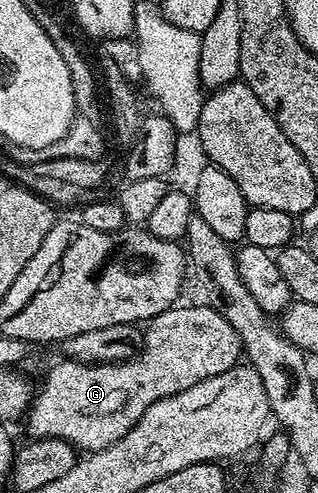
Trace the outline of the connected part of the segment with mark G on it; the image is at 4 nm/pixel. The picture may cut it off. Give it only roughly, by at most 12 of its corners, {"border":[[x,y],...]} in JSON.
{"border":[[209,305],[147,320],[121,363],[59,361],[28,408],[32,439],[84,453],[154,401],[218,377],[240,337]]}

